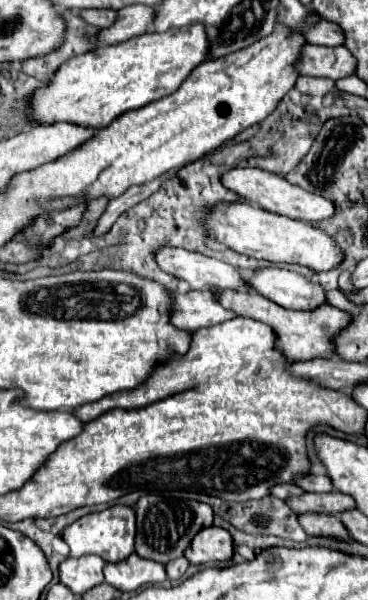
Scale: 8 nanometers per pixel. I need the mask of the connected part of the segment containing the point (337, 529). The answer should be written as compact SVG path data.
M302 514L298 516L300 526L306 530L306 534L314 534L314 536L338 536L338 538L346 538L348 532L344 528L344 524L340 522L338 516L330 516L330 514Z

